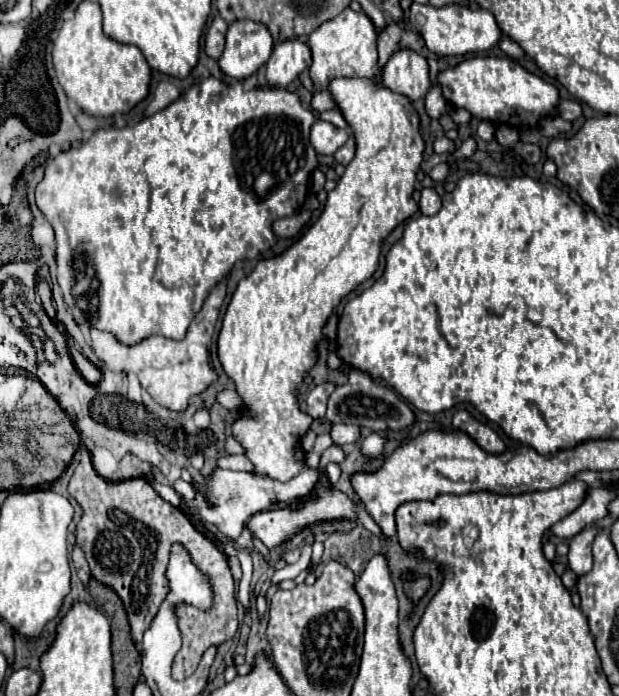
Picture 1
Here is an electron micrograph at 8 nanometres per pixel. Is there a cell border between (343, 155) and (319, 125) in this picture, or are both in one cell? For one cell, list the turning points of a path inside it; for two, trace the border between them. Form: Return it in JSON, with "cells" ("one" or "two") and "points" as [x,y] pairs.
{"cells":"two","points":[[333,155],[336,153],[336,150],[338,150],[338,148],[341,148],[348,141],[348,138],[351,135]]}

